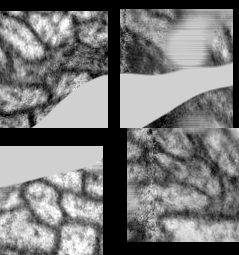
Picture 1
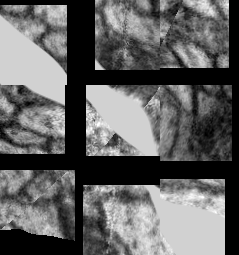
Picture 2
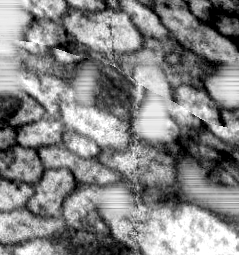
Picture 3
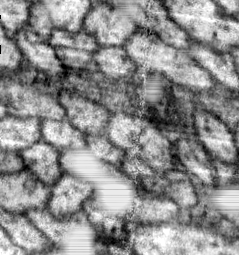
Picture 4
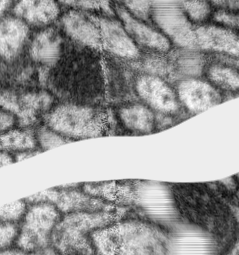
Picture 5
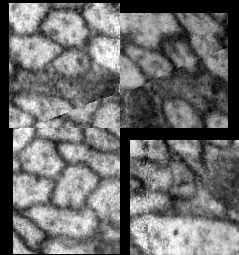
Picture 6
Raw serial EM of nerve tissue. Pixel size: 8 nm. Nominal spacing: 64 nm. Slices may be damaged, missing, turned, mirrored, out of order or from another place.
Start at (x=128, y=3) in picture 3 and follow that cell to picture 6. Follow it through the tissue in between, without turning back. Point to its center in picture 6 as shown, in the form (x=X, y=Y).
(x=158, y=66)

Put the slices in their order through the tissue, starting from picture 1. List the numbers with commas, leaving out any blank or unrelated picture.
1, 4, 2, 6, 5, 3

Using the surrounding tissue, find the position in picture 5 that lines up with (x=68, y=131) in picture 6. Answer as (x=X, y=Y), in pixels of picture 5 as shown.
(x=28, y=145)

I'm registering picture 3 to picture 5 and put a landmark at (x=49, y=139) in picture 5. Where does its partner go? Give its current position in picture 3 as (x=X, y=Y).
(x=78, y=143)

